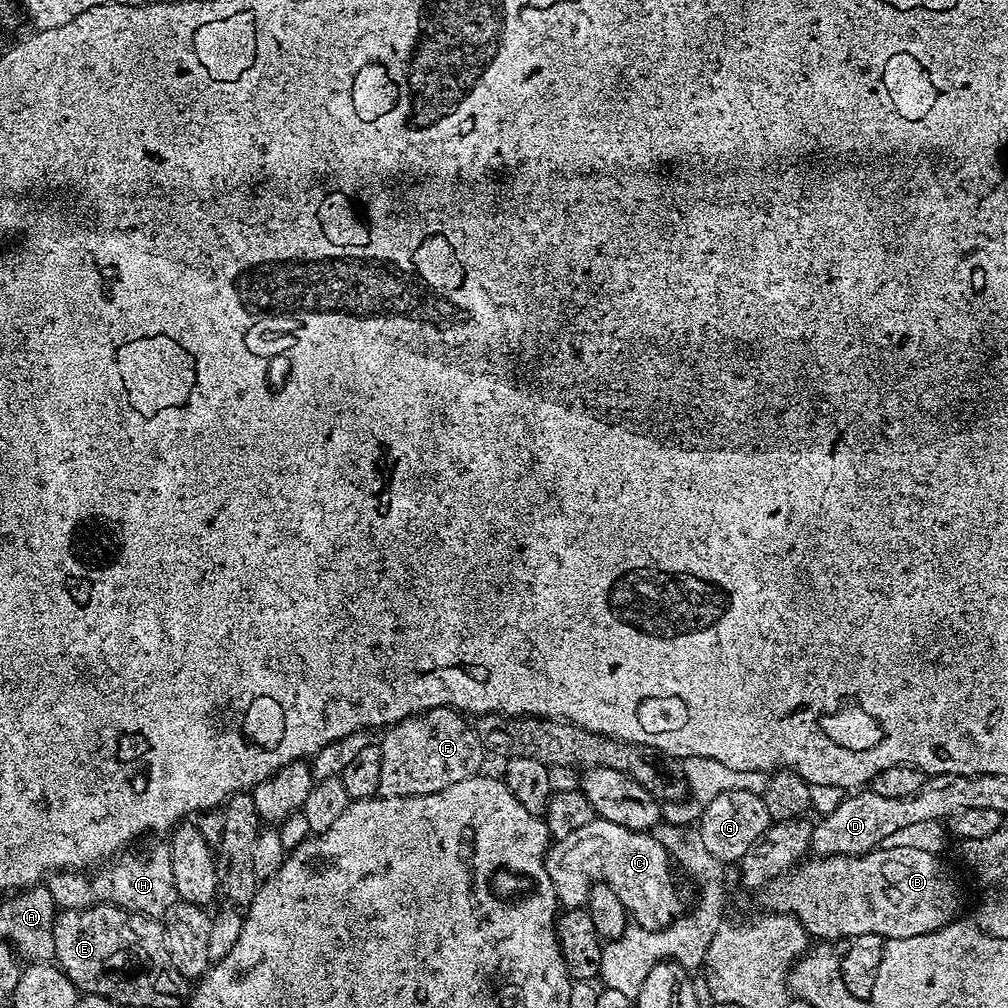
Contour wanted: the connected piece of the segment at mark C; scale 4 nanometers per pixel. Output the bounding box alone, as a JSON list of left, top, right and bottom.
[544,818,681,931]

